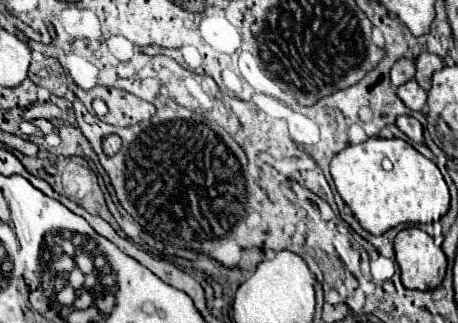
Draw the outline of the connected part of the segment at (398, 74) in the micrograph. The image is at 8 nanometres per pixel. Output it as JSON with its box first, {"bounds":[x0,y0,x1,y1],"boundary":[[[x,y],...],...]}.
{"bounds":[391,58,415,86],"boundary":[[[399,58],[391,68],[391,82],[393,86],[401,86],[415,76],[415,64],[409,58]]]}

